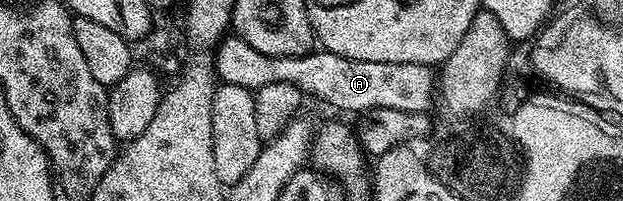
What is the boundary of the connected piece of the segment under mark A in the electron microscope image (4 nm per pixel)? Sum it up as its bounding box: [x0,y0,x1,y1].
[212,34,435,114]

